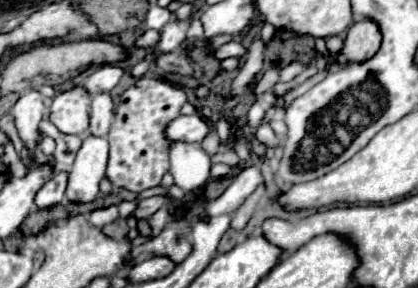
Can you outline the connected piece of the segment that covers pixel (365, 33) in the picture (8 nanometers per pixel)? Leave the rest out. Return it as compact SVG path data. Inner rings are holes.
M365 18L361 22L355 22L345 38L345 46L339 54L339 64L345 62L363 62L369 60L381 46L381 30L379 24Z

